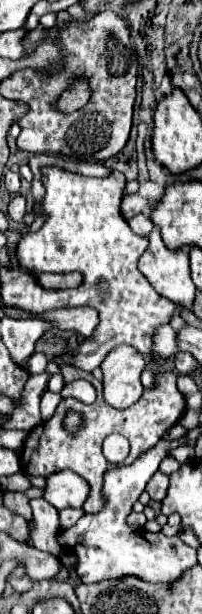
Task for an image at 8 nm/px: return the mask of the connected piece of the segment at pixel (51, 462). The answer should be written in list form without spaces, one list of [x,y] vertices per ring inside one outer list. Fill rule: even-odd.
[[[75,334],[71,335],[67,339],[67,351],[57,355],[55,357],[55,363],[61,367],[61,373],[65,377],[65,381],[75,381],[75,379],[86,379],[87,381],[95,385],[97,389],[97,399],[95,403],[91,405],[85,405],[77,399],[61,399],[59,407],[55,409],[55,415],[45,421],[45,423],[39,423],[33,431],[29,431],[27,435],[27,441],[25,441],[25,447],[23,447],[23,453],[21,453],[21,469],[31,473],[31,475],[41,475],[41,477],[47,477],[55,471],[63,471],[63,469],[71,469],[73,473],[77,473],[79,477],[83,477],[89,487],[91,487],[91,493],[83,505],[85,513],[95,513],[101,509],[101,481],[103,481],[103,473],[111,467],[111,463],[101,455],[101,443],[107,435],[111,433],[119,433],[119,435],[125,435],[131,443],[131,451],[127,455],[127,459],[123,461],[123,465],[129,465],[135,461],[137,455],[141,455],[143,451],[151,449],[167,429],[171,429],[183,415],[185,411],[185,397],[179,393],[177,385],[175,385],[175,379],[177,375],[175,373],[157,373],[155,375],[155,385],[151,389],[145,389],[141,399],[137,403],[133,403],[129,409],[115,409],[111,405],[107,405],[103,401],[103,389],[101,389],[101,381],[97,379],[87,371],[83,369],[77,369],[71,359],[73,355],[77,353],[79,349],[79,343],[77,343],[77,337]],[[67,409],[73,409],[73,411],[79,411],[83,415],[83,430],[81,429],[75,433],[75,437],[69,437],[65,431],[63,431],[63,415]]]

